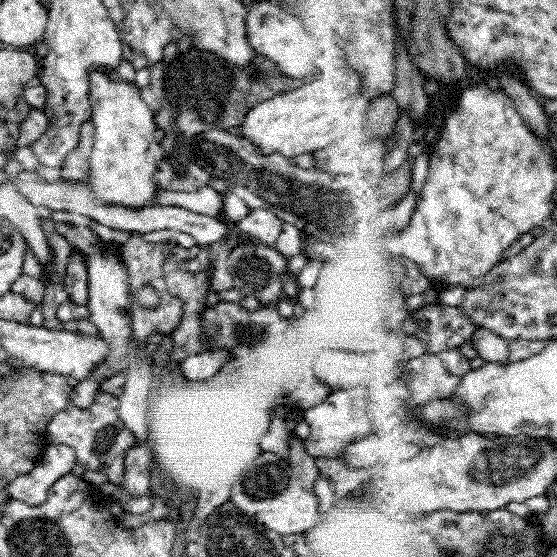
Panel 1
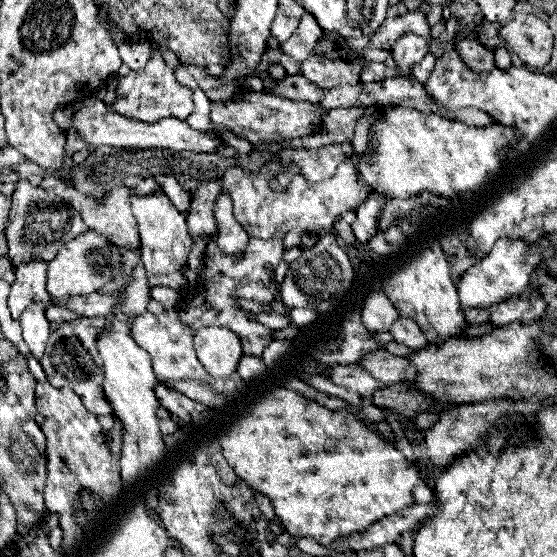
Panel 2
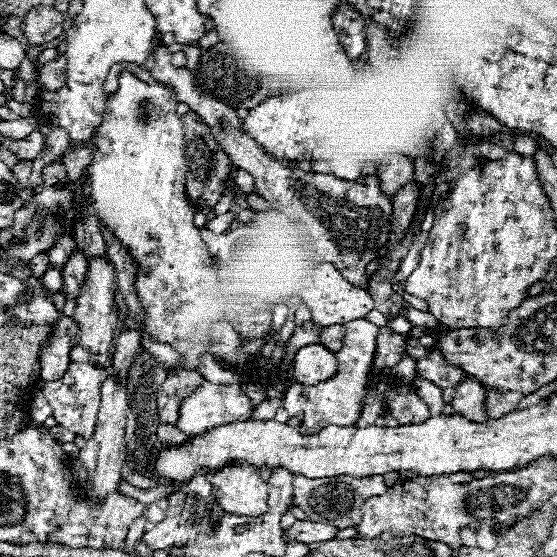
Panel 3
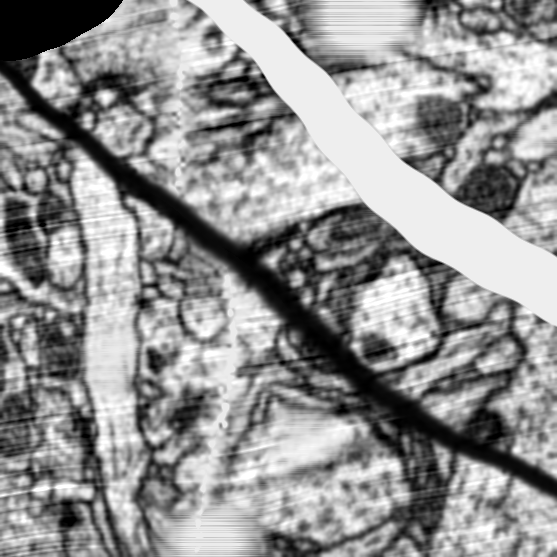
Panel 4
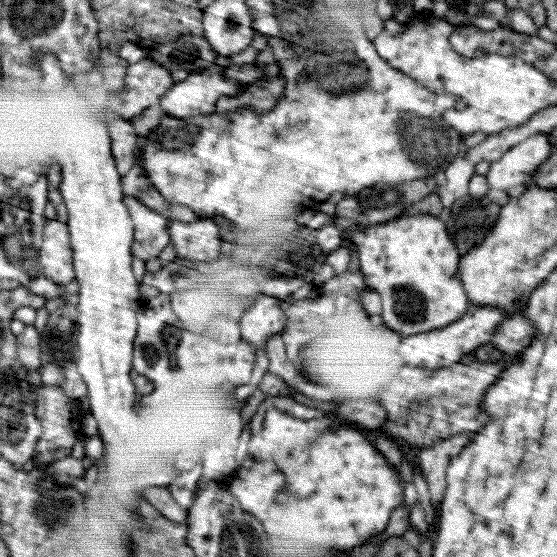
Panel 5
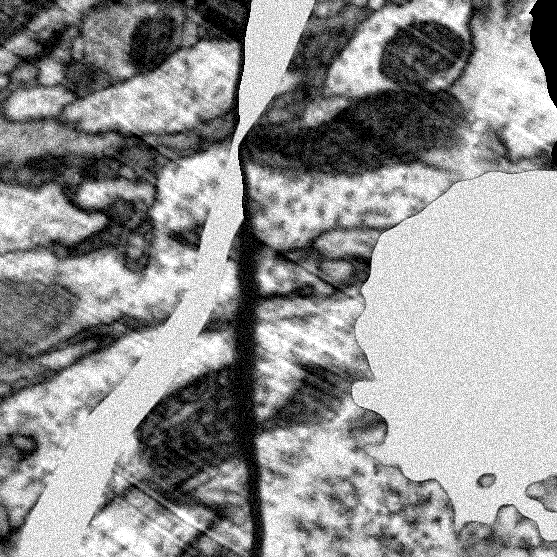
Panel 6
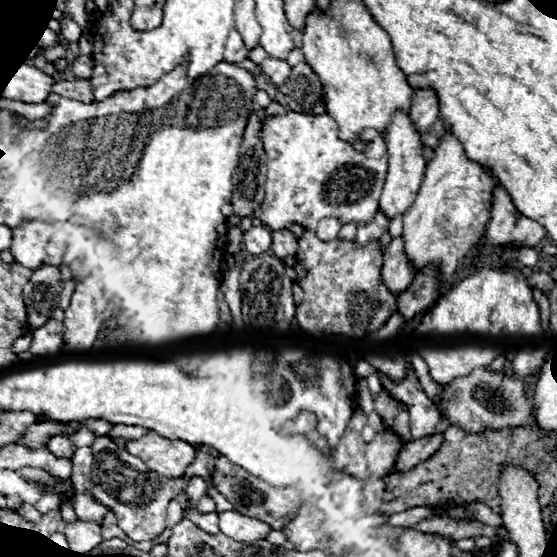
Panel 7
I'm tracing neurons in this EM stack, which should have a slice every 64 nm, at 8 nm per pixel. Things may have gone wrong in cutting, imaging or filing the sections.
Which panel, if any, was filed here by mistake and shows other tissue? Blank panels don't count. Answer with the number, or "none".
6

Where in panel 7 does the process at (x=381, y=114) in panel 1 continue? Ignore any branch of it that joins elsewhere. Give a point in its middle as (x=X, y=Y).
(x=398, y=270)

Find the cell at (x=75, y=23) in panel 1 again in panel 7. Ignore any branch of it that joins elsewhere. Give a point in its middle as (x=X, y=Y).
(x=198, y=15)

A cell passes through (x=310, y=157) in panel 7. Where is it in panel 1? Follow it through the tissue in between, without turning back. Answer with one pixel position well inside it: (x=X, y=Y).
(x=301, y=121)

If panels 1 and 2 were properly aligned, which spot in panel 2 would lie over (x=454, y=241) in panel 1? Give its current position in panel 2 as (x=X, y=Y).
(x=267, y=430)

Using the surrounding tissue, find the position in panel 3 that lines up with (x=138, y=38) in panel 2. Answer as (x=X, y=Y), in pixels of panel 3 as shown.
(x=22, y=406)

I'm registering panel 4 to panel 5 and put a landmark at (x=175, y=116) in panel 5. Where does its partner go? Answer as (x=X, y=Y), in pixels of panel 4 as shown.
(x=150, y=163)

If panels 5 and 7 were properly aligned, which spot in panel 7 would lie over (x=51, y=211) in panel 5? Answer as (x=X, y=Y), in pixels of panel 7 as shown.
(x=124, y=441)

